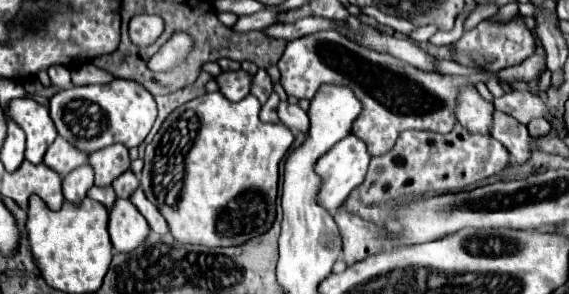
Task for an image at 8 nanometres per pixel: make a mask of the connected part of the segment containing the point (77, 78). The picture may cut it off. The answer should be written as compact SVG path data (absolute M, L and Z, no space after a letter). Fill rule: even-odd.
M86 62L84 66L78 66L76 70L72 70L72 84L74 86L86 86L86 84L106 84L114 80L112 74L108 74L106 70L96 68L92 62Z

